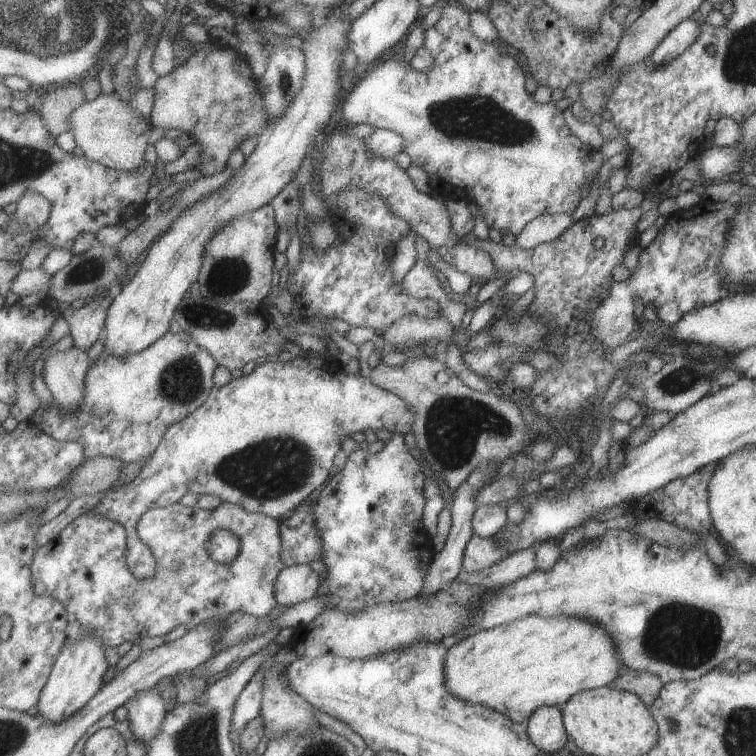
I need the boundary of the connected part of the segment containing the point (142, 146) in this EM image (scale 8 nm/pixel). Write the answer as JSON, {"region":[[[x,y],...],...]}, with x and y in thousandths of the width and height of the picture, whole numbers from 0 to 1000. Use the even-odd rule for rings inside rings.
{"region":[[[134,123],[104,143],[94,156],[102,190],[112,204],[148,225],[180,228],[194,221],[193,201],[201,177],[200,161],[175,136],[164,135],[155,124]]]}

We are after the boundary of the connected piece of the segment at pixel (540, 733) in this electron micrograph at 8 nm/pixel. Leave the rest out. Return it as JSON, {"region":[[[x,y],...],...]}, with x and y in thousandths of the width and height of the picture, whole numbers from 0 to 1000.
{"region":[[[735,933],[713,937],[701,952],[700,968],[705,981],[726,996],[749,989],[755,979],[746,940]]]}

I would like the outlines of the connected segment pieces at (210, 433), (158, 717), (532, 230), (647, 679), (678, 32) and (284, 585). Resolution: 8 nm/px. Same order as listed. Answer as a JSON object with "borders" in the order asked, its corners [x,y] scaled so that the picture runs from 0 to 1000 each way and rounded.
{"borders":[[[[397,472],[378,479],[366,474],[357,474],[349,479],[344,479],[335,493],[315,499],[307,503],[307,505],[303,505],[299,511],[286,511],[270,537],[266,537],[258,546],[249,550],[249,553],[226,563],[226,567],[221,571],[221,577],[217,578],[210,594],[205,598],[204,603],[201,603],[197,612],[188,619],[188,624],[185,624],[173,639],[140,653],[124,675],[131,681],[140,681],[143,685],[151,687],[157,692],[164,692],[168,696],[171,706],[171,724],[168,730],[168,735],[172,738],[171,749],[179,757],[180,762],[184,762],[187,766],[197,766],[206,762],[206,755],[210,750],[209,739],[201,724],[187,713],[183,697],[188,684],[194,677],[198,677],[198,675],[222,672],[233,665],[238,665],[247,653],[257,652],[263,653],[266,657],[270,655],[288,655],[291,659],[295,659],[298,664],[319,667],[333,677],[352,679],[362,685],[376,688],[378,680],[392,677],[401,667],[399,664],[402,664],[402,661],[409,661],[410,656],[413,656],[423,643],[431,640],[431,635],[439,630],[439,619],[444,616],[444,603],[447,603],[447,598],[455,593],[455,585],[463,582],[471,571],[483,571],[484,569],[489,569],[489,566],[495,570],[512,566],[517,574],[542,574],[542,571],[549,571],[550,552],[552,548],[549,542],[540,534],[536,526],[532,526],[528,521],[509,515],[508,512],[501,512],[493,504],[492,497],[484,500],[484,497],[479,497],[478,495],[463,495],[455,487],[452,493],[450,493],[450,489],[447,489],[447,492],[439,492],[439,489],[434,488],[434,483],[430,479],[423,480],[415,476],[399,478]]],[[[206,913],[184,915],[167,931],[167,937],[172,942],[169,952],[179,972],[198,987],[209,976],[224,946],[222,929],[216,918]]],[[[749,282],[716,286],[684,312],[684,321],[696,331],[709,328],[716,323],[738,317],[762,295],[759,286]]],[[[827,882],[823,884],[817,897],[804,907],[843,918],[856,935],[861,935],[876,906],[876,899],[866,892]]],[[[903,26],[892,40],[888,40],[878,53],[861,71],[860,79],[868,89],[876,89],[889,78],[899,74],[921,50],[927,40],[926,28]]],[[[398,746],[378,750],[366,770],[366,790],[373,803],[418,791],[427,775],[427,762],[411,747]]]]}

